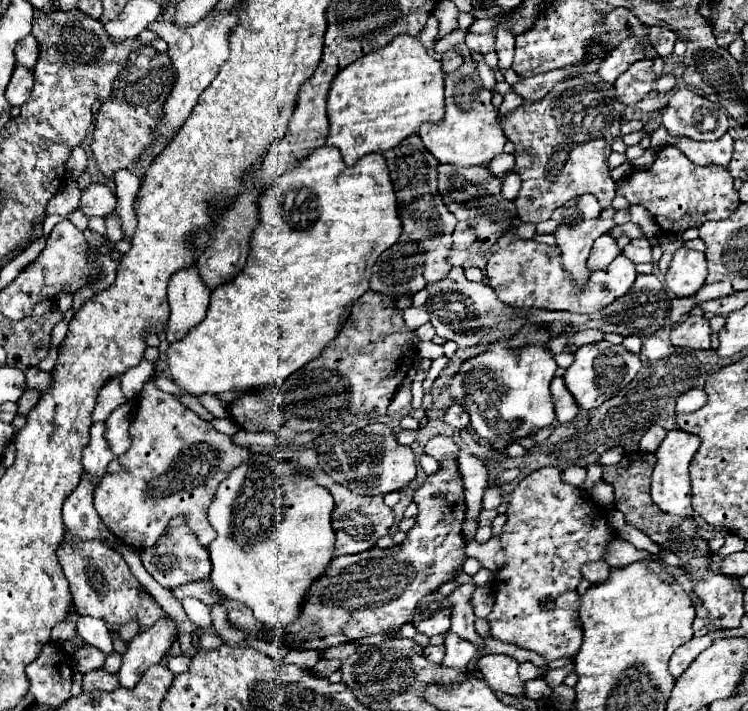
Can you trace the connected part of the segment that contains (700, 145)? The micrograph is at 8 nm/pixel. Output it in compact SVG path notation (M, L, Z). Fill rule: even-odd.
M726 133L718 141L692 141L692 139L674 139L668 137L670 145L676 145L690 161L696 165L720 165L728 167L732 159L732 137Z

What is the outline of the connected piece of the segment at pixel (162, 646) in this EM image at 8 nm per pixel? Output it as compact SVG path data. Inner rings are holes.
M164 617L154 627L150 627L144 633L138 633L130 643L128 651L122 655L122 667L118 671L120 687L132 689L140 681L142 673L160 663L162 657L166 657L172 639L178 635L176 623L170 617Z

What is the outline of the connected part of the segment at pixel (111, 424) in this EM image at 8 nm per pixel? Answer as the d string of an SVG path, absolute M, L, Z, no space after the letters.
M128 403L124 407L118 407L116 413L112 413L104 421L108 447L112 447L114 457L120 457L130 447L130 435L128 435L130 419L132 419L132 403Z

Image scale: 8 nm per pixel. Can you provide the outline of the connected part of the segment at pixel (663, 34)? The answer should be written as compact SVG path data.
M650 27L648 37L650 37L650 43L660 57L672 55L672 49L674 49L674 43L676 43L674 31L670 31L666 27Z

